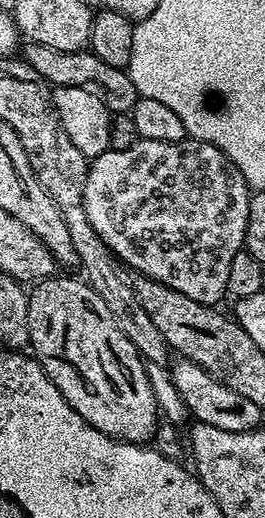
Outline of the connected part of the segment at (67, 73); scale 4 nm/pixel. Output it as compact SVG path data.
M25 41L22 46L22 60L47 80L49 86L65 86L66 88L82 88L93 96L98 96L102 104L113 115L126 114L131 112L138 97L134 88L134 80L130 80L128 71L125 68L113 68L98 60L98 56L92 53L91 49L85 48L78 52L58 52L58 48L46 48L46 44Z

